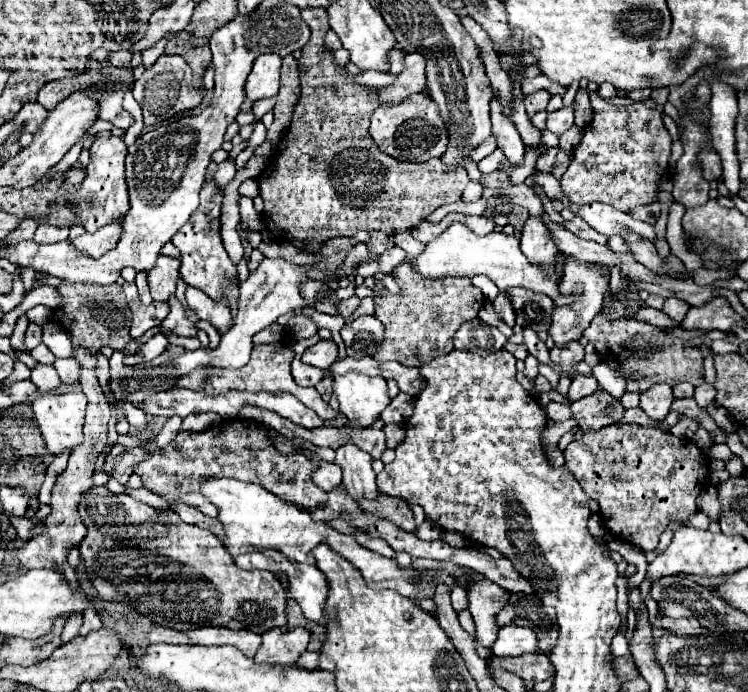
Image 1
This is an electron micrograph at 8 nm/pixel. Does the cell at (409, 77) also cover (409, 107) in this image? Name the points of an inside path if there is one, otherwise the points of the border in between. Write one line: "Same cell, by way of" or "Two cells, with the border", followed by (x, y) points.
Two cells, with the border (379, 107), (398, 105), (409, 95), (425, 91)

